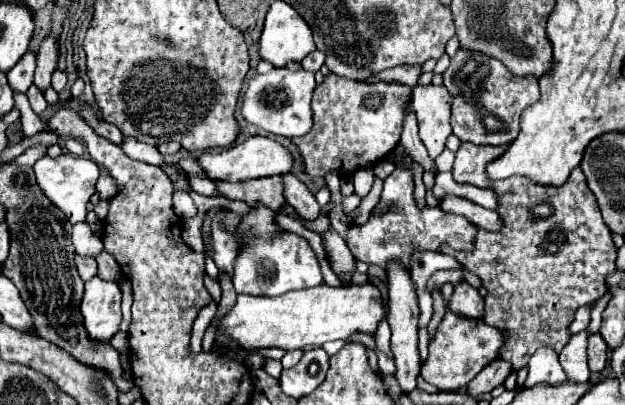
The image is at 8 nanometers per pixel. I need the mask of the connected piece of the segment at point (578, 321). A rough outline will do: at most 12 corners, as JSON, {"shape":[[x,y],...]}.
{"shape":[[592,305],[576,311],[570,333],[576,335],[588,327]]}

